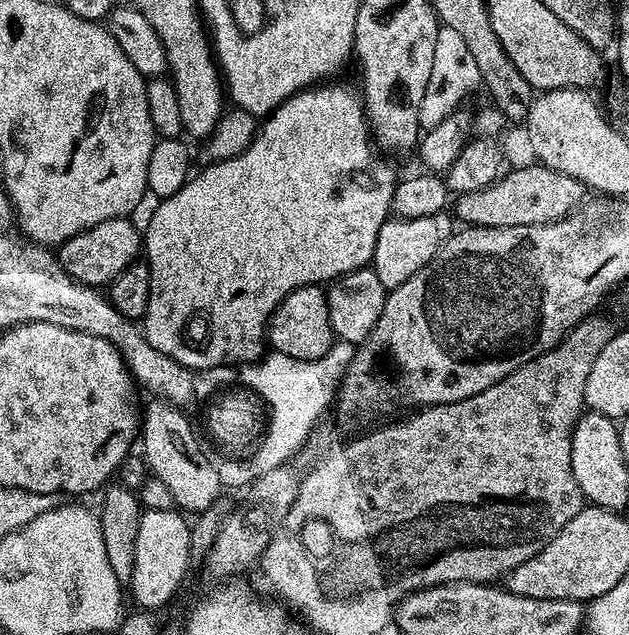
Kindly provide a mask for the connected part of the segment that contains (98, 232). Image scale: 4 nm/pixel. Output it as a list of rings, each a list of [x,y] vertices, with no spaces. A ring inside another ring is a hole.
[[[130,218],[110,219],[101,221],[101,225],[90,227],[77,237],[60,243],[57,248],[57,258],[65,269],[65,273],[77,283],[86,283],[96,289],[109,285],[131,263],[136,262],[141,255],[141,231],[131,224]]]

